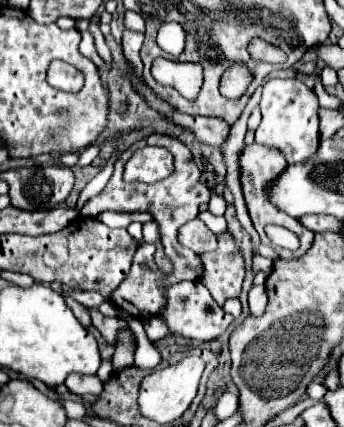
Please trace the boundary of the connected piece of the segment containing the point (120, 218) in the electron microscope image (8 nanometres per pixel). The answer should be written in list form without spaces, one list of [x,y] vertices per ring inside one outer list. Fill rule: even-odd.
[[[117,211],[101,213],[97,219],[103,221],[103,223],[107,223],[109,227],[127,227],[133,221],[141,221],[141,223],[153,221],[153,217],[149,213],[117,213]]]

